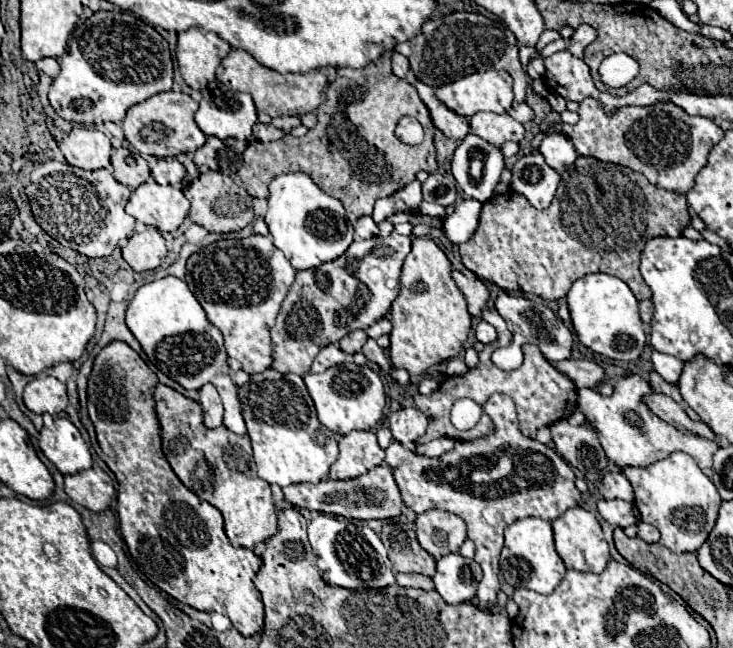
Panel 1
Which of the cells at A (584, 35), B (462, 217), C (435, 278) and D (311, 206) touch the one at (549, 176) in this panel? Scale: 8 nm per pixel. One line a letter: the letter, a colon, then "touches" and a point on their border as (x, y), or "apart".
A: apart
B: apart
C: apart
D: apart

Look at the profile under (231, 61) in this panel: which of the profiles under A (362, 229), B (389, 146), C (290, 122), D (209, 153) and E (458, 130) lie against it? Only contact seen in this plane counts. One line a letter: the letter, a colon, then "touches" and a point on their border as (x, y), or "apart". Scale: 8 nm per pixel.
A: apart
B: touches (325, 90)
C: touches (286, 115)
D: apart
E: apart

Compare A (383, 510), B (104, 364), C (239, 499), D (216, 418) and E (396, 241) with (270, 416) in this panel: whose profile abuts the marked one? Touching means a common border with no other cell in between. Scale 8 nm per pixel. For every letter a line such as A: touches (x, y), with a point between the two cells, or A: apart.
A: touches (304, 481)
B: apart
C: touches (249, 438)
D: apart
E: touches (286, 373)

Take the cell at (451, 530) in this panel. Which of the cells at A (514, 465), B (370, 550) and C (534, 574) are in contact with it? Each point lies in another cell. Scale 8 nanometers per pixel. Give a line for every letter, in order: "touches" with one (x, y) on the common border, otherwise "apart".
A: touches (449, 513)
B: apart
C: apart

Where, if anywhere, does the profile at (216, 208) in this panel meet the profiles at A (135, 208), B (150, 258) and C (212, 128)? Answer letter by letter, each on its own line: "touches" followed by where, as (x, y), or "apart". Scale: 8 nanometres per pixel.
A: touches (186, 199)
B: apart
C: apart

